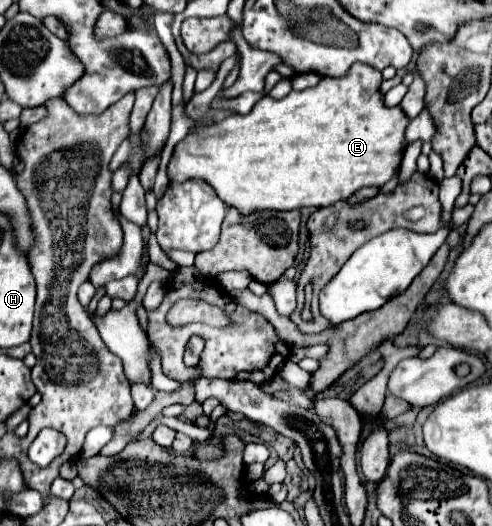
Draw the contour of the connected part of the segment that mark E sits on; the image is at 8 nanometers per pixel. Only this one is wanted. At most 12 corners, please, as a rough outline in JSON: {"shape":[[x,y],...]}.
{"shape":[[382,74],[264,96],[168,176],[226,206],[330,206],[396,176],[410,118]]}

